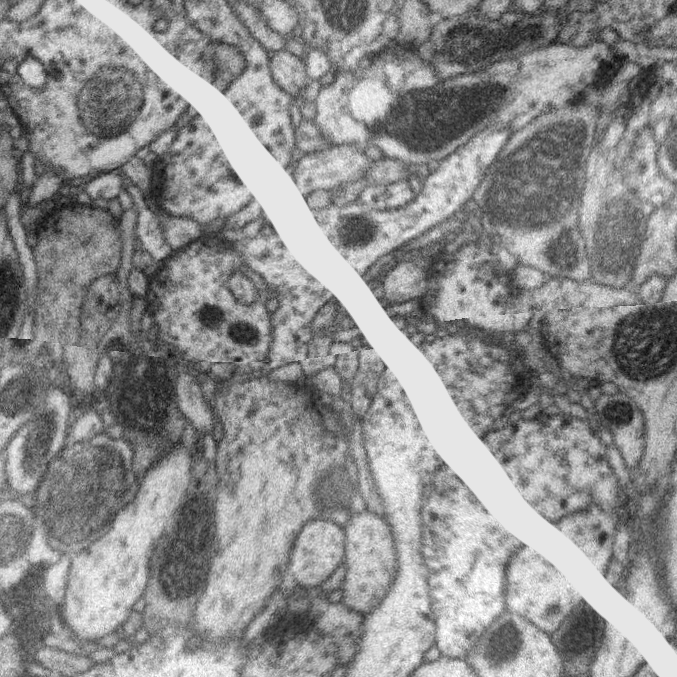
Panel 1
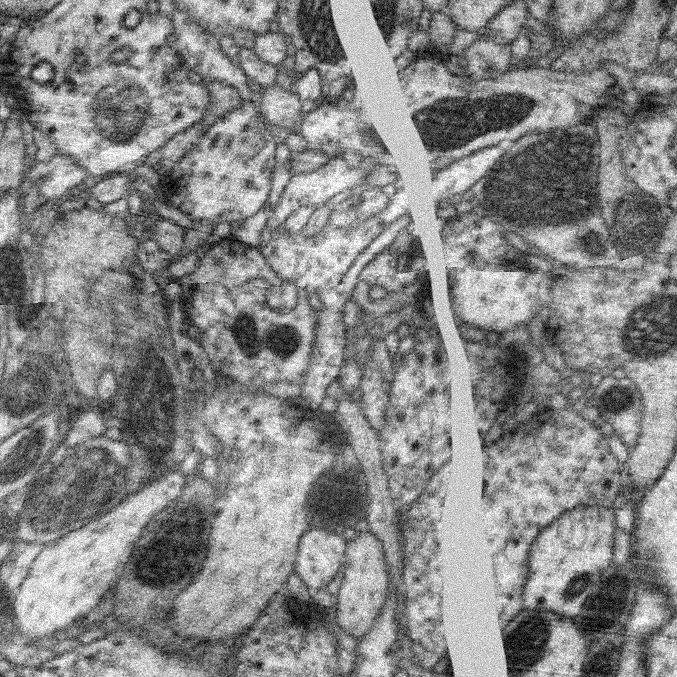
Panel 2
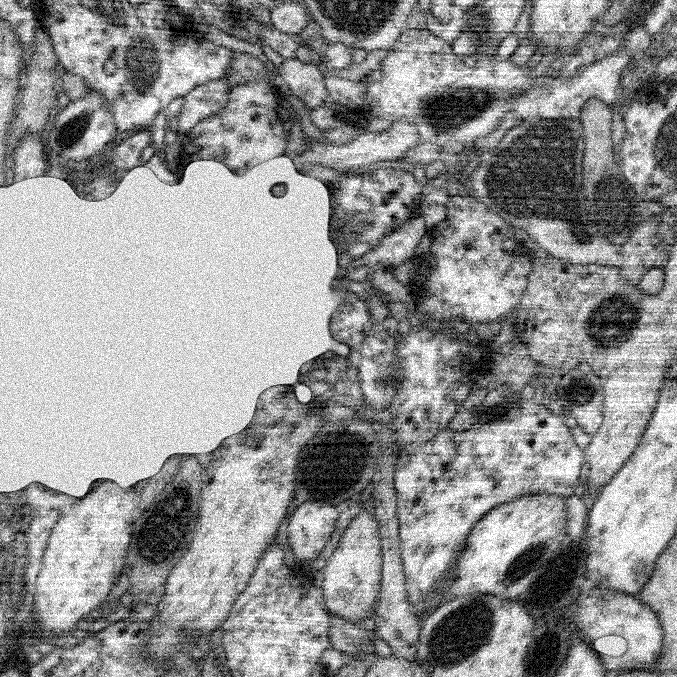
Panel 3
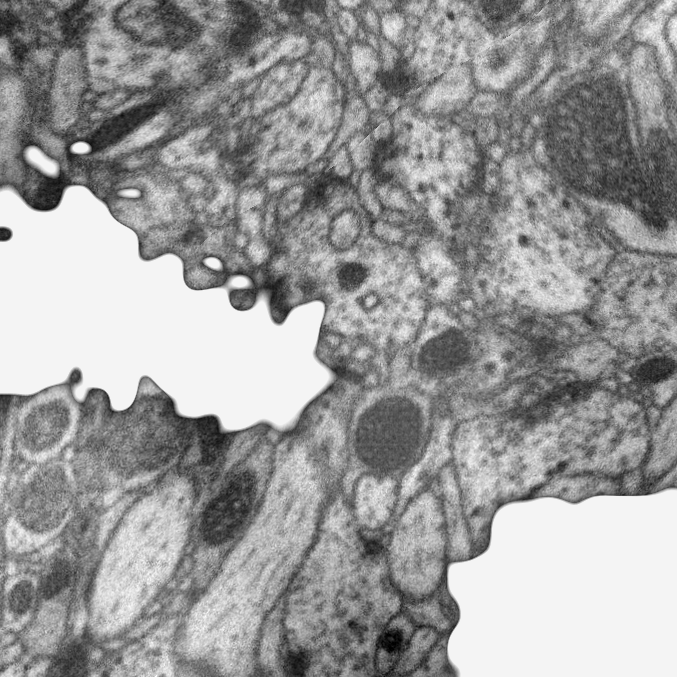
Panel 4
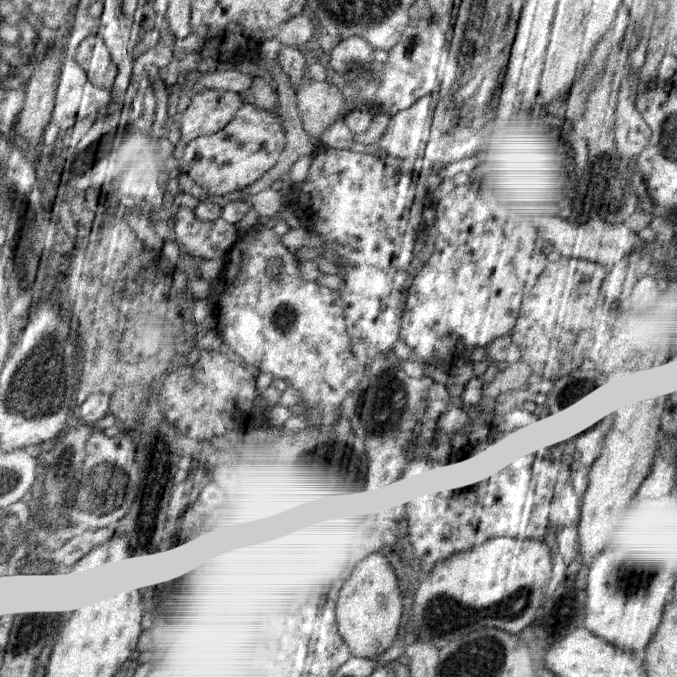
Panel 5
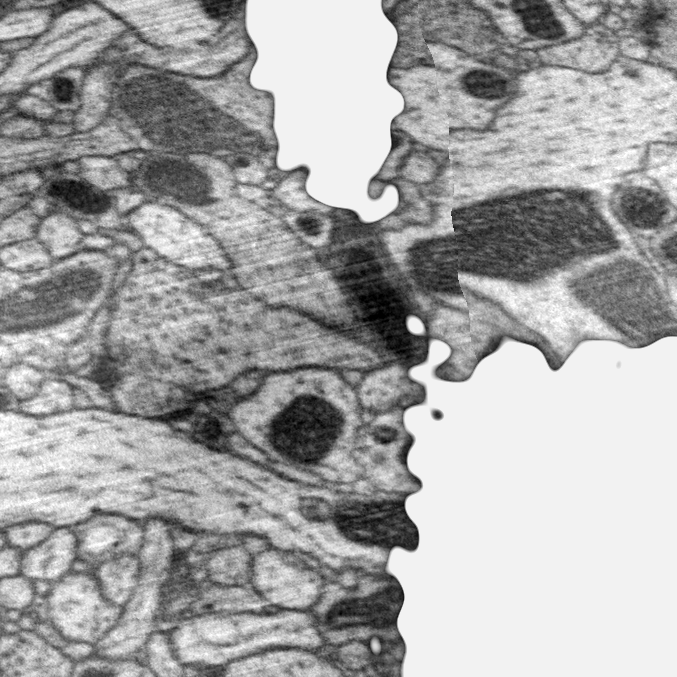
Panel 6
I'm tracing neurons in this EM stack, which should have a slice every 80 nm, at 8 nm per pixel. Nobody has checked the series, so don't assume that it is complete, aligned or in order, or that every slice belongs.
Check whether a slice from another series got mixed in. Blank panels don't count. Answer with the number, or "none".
6

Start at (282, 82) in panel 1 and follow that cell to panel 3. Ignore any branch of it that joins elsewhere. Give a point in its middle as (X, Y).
(306, 81)

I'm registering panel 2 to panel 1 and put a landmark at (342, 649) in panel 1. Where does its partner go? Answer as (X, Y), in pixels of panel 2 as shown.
(334, 656)

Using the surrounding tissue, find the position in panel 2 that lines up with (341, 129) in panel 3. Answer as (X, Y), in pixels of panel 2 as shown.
(320, 158)

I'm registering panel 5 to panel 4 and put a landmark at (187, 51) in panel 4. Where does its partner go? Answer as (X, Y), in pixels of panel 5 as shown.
(123, 97)

